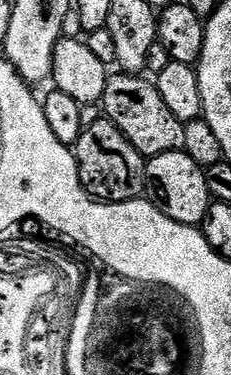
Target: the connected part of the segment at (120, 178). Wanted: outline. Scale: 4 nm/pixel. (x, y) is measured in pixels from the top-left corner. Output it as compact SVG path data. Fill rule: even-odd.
M102 119L99 123L91 123L85 126L85 130L79 135L77 144L75 146L75 156L77 158L77 170L79 171L79 179L81 180L82 187L89 192L89 196L99 200L116 203L119 201L136 201L144 194L145 191L145 162L146 158L139 155L139 151L135 151L135 147L131 147L131 143L127 143L127 139L119 131L119 127L115 127L115 123L111 123L108 119Z

